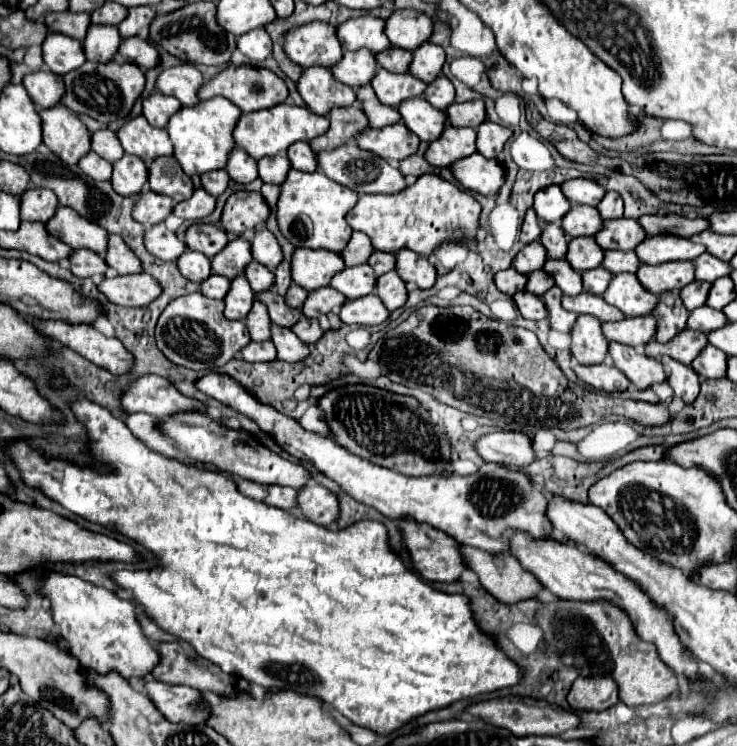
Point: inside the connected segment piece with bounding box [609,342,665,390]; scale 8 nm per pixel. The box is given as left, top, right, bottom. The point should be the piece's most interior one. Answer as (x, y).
(643, 371)

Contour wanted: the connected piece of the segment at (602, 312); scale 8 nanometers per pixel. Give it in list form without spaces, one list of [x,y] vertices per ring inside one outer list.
[[[581,292],[577,296],[563,296],[561,304],[569,312],[591,314],[591,316],[599,318],[601,322],[611,322],[611,320],[625,318],[615,306],[607,304],[601,296],[595,296],[595,294],[589,294],[589,292]]]

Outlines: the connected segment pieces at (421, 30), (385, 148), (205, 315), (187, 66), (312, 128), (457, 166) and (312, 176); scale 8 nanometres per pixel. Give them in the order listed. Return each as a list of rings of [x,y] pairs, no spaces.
[[[413,8],[395,10],[385,20],[385,36],[397,48],[415,50],[417,46],[429,40],[431,32],[433,32],[431,18]]]
[[[401,122],[383,128],[361,130],[355,142],[363,150],[371,150],[381,158],[393,158],[393,160],[403,160],[411,156],[419,146],[419,138],[411,130],[407,130],[407,126]]]
[[[187,294],[181,296],[163,310],[159,316],[155,338],[159,350],[177,366],[185,366],[191,370],[211,372],[227,364],[245,344],[251,342],[249,332],[241,320],[227,320],[223,316],[223,302],[205,298],[203,294]]]
[[[181,62],[177,66],[165,68],[157,76],[157,90],[161,94],[175,96],[183,106],[197,104],[197,88],[203,84],[201,72],[191,62]]]
[[[283,102],[273,108],[241,114],[241,122],[237,122],[237,130],[233,130],[233,140],[237,142],[237,148],[245,150],[251,158],[259,160],[263,156],[275,156],[279,152],[285,152],[297,140],[311,140],[315,136],[321,136],[327,132],[327,128],[329,128],[329,120],[325,116],[313,114],[309,108],[295,106],[291,102]]]
[[[477,152],[469,158],[461,158],[461,162],[453,162],[449,170],[465,190],[473,190],[485,196],[497,194],[505,182],[503,166],[495,158],[491,160]]]
[[[291,168],[279,192],[277,224],[281,234],[297,248],[325,248],[341,252],[353,232],[345,222],[345,214],[355,206],[355,202],[357,194],[353,190],[333,182],[321,170],[299,172]]]

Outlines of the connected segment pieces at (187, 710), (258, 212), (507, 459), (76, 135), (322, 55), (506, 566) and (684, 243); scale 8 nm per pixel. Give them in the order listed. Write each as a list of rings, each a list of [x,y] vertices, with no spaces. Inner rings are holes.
[[[159,680],[145,682],[147,696],[157,706],[157,710],[169,722],[185,722],[185,724],[203,724],[207,718],[207,710],[195,710],[191,704],[203,700],[201,692],[189,686],[173,686]]]
[[[237,190],[225,202],[221,214],[221,228],[237,236],[263,226],[269,216],[269,206],[259,192]]]
[[[491,432],[477,440],[475,448],[485,462],[501,462],[523,468],[535,460],[533,442],[523,432]]]
[[[63,104],[49,110],[39,110],[39,114],[43,126],[43,144],[65,164],[77,164],[77,160],[91,148],[85,124]]]
[[[309,22],[309,26],[297,26],[297,30],[285,38],[285,54],[289,54],[301,68],[329,68],[343,56],[343,50],[333,26],[325,22]]]
[[[461,544],[461,554],[465,556],[467,568],[471,568],[479,576],[479,582],[483,584],[483,588],[487,592],[491,592],[503,604],[515,604],[519,600],[533,598],[537,594],[537,590],[541,588],[537,578],[533,578],[531,572],[523,570],[523,566],[511,554],[489,554],[489,552],[477,550],[473,546],[465,546],[465,544]]]
[[[675,234],[647,236],[635,254],[645,264],[661,264],[669,260],[695,260],[705,252],[705,246],[693,244],[689,238],[677,238]]]

